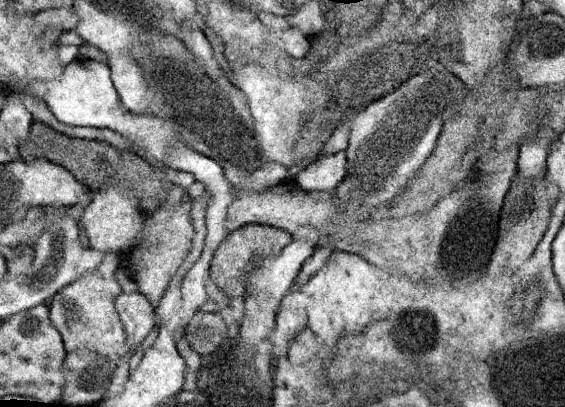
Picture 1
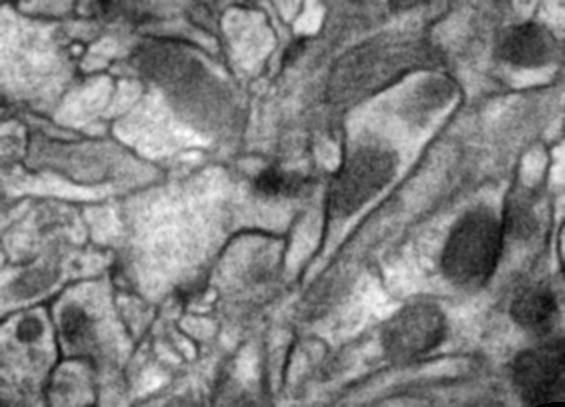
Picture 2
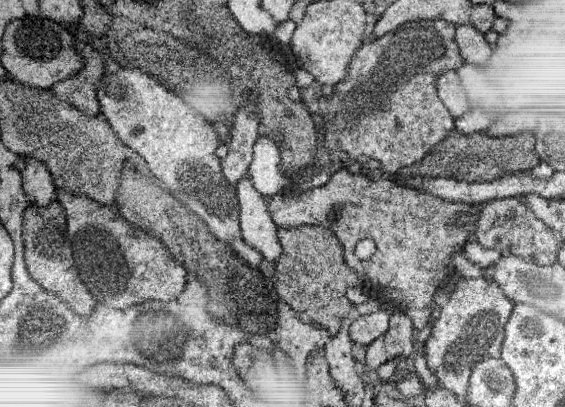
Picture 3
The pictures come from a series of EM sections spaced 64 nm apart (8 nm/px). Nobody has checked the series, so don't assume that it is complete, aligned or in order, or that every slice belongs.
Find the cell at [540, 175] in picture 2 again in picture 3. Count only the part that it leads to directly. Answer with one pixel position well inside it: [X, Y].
[36, 183]

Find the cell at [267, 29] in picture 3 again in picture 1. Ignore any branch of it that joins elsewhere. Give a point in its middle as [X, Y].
[309, 20]

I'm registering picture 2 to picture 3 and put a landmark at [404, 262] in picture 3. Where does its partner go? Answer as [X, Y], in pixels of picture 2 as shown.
[159, 268]

